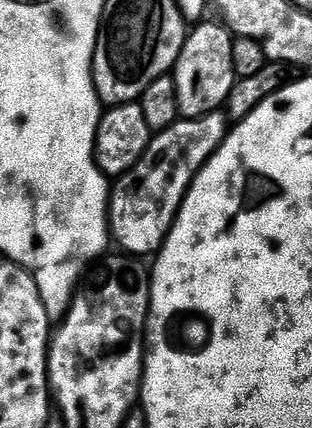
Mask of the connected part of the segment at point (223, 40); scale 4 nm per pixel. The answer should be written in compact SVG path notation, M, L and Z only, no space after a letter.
M204 21L184 40L179 66L175 68L176 92L180 114L184 119L198 119L212 111L223 108L228 102L232 86L238 82L236 67L232 64L232 42L234 36L227 26L219 22Z

